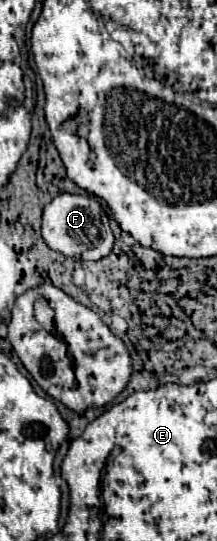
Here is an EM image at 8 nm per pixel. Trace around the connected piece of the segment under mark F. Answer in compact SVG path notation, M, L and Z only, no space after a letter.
M62 193L54 197L44 207L42 237L50 249L82 261L100 261L102 257L110 255L114 247L114 235L108 225L108 215L104 213L102 205L96 201L96 197L88 197L88 195Z

